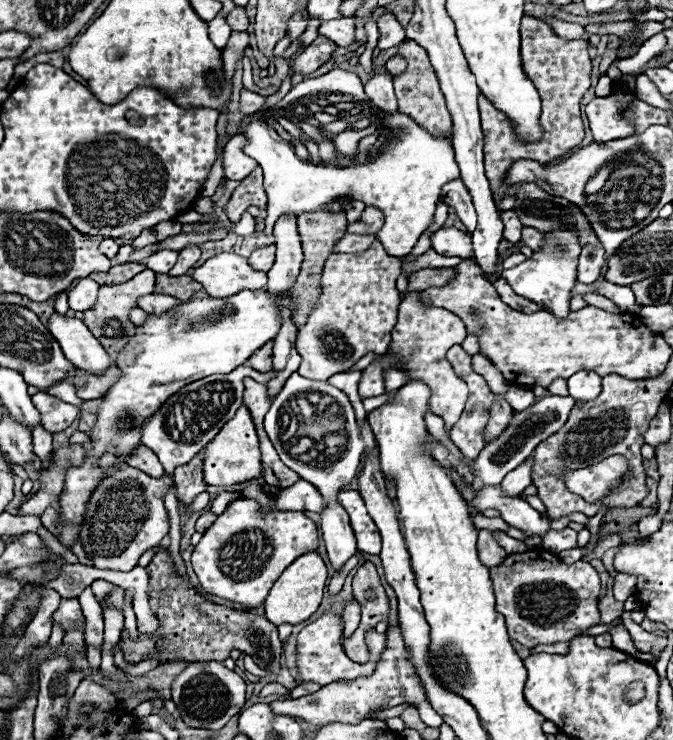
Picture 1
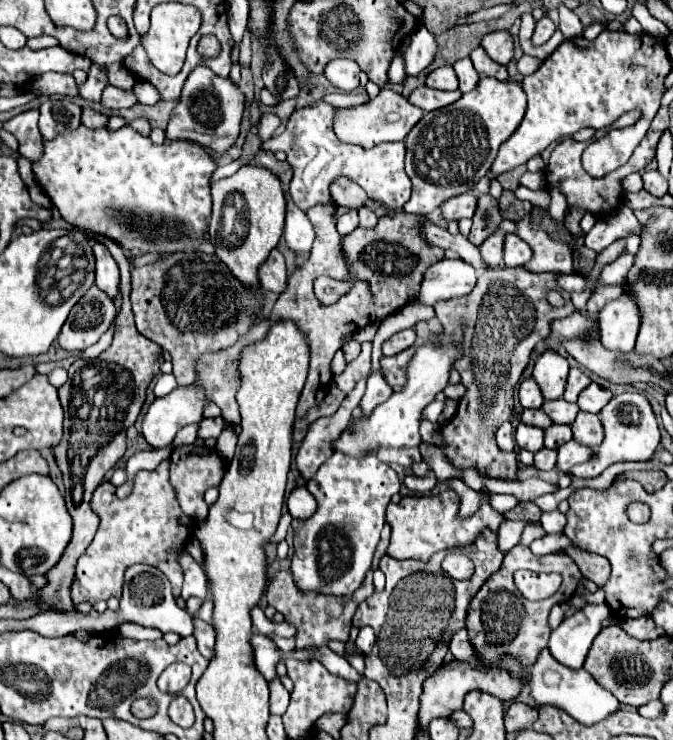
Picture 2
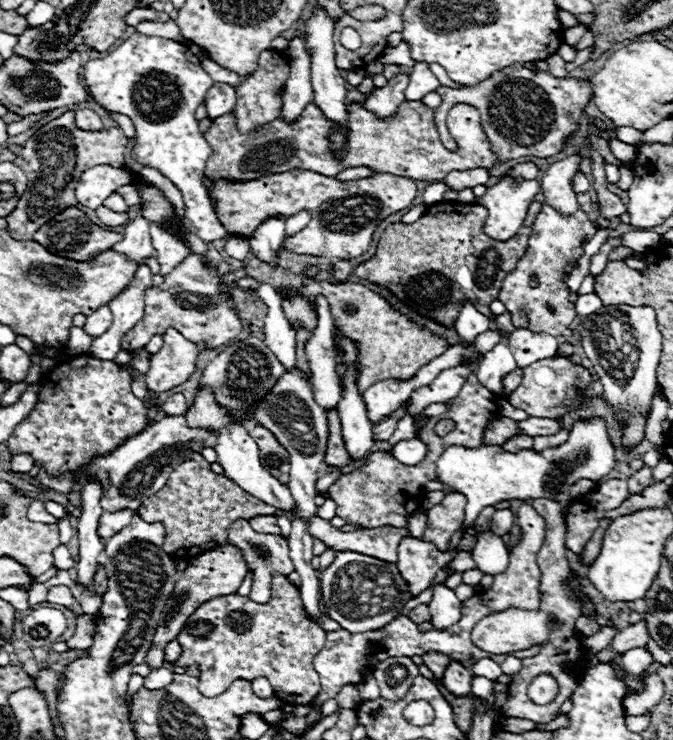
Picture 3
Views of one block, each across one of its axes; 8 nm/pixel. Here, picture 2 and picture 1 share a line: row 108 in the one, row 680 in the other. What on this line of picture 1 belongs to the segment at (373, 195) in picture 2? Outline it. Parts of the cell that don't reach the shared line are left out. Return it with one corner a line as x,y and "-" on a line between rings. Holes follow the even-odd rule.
326,612
318,620
308,624
306,628
302,628
302,632
298,634
298,640
296,640
296,666
298,666
298,674
300,674
300,684
302,682
314,682
314,684
326,686
326,684
336,682
336,680
348,680
348,678
372,674
372,670
376,668
376,662
384,650
386,636
378,634
374,628
368,630
366,632
366,646
370,652
370,660
366,664
358,664
358,662
352,662
342,652
342,644
340,644
342,642
342,630
344,630
344,624
336,612

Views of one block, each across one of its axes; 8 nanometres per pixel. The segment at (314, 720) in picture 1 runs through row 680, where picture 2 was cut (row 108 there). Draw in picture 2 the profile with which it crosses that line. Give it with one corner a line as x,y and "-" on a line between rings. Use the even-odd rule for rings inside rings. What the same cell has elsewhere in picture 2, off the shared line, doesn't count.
382,88
376,98
362,106
338,108
334,112
334,134
346,144
360,144
362,148
372,148
380,142
400,142
412,130
416,122
424,116
424,110
412,106
404,96
390,88

